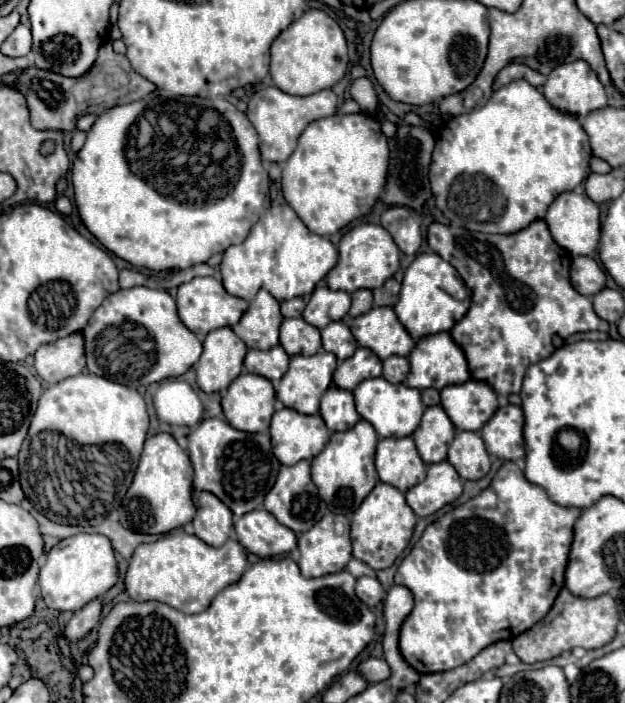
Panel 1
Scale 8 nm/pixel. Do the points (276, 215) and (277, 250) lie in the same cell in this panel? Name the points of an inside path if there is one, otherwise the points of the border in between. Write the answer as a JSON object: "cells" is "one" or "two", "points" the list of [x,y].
{"cells":"one","points":[[279,233]]}

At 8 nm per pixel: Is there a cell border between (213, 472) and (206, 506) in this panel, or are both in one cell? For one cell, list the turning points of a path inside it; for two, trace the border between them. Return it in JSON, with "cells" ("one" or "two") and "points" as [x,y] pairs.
{"cells":"two","points":[[195,492],[212,492],[223,504],[226,504],[231,509],[234,518]]}

